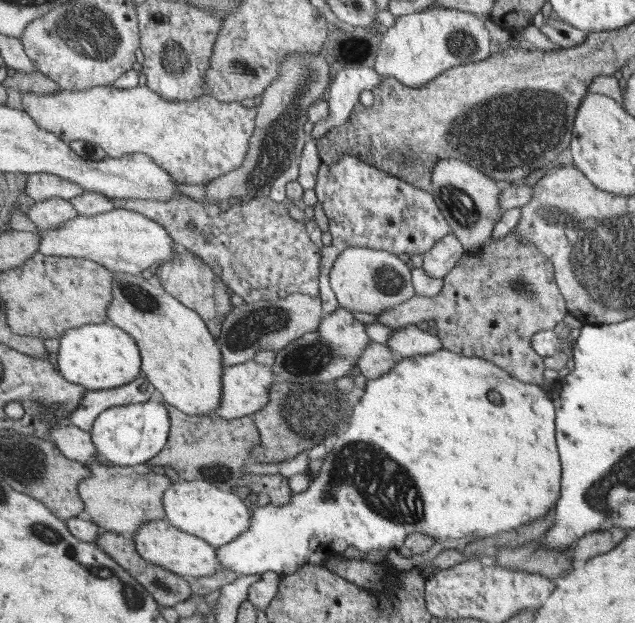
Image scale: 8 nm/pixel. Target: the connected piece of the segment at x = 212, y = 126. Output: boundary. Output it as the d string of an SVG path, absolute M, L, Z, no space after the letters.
M114 85L86 88L79 91L62 89L45 96L22 92L21 104L27 114L34 117L39 128L55 133L68 144L84 140L103 148L107 156L119 158L125 155L147 155L176 178L181 184L206 184L218 176L226 175L242 165L250 148L250 138L257 123L257 108L247 108L240 103L216 100L210 94L197 100L167 101L147 85L119 89Z

